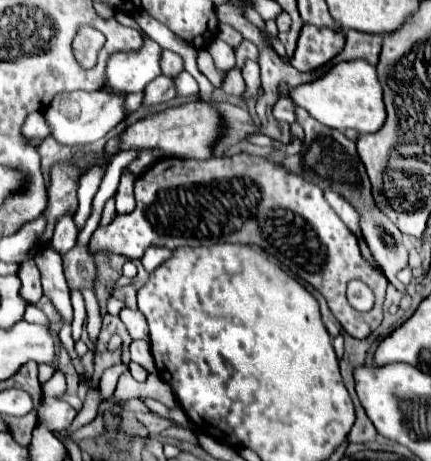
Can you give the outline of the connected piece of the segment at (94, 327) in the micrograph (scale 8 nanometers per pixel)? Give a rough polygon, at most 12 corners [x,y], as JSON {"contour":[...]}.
{"contour":[[81,291],[87,307],[87,332],[95,342],[101,328],[101,311],[95,293]]}

